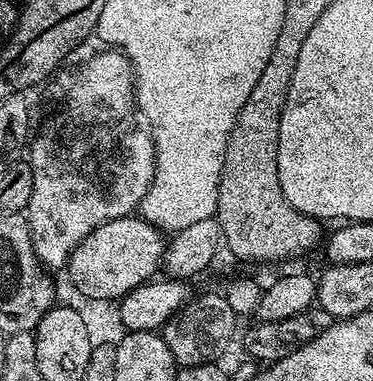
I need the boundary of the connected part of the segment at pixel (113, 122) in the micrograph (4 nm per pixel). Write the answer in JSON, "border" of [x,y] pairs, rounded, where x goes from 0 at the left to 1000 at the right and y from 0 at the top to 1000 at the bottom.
{"border":[[[322,129],[271,131],[282,134],[177,192],[172,315],[121,333],[121,354],[99,365],[99,386],[91,386],[91,446],[102,472],[91,493],[78,609],[99,680],[123,706],[172,703],[223,622],[265,601],[265,591],[359,562],[383,517],[394,517],[394,496],[405,496],[416,465],[416,381],[410,354],[367,286],[357,171],[346,147]]]}

